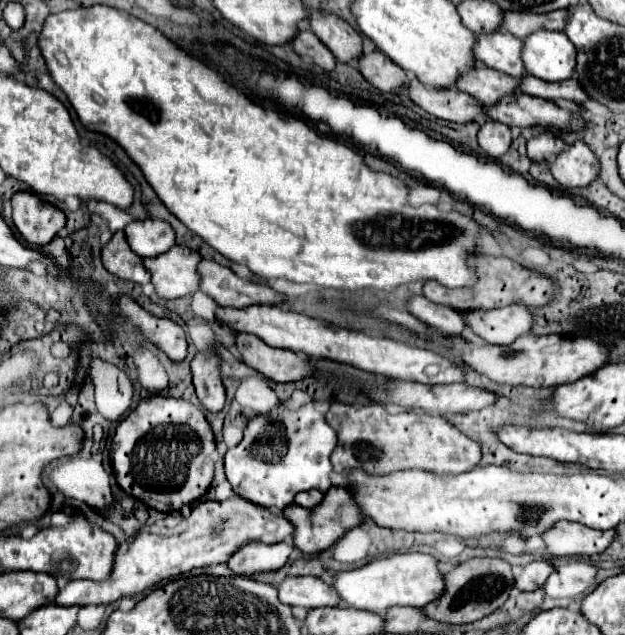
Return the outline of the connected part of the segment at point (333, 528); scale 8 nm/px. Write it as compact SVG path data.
M331 487L325 493L325 499L311 509L291 505L285 509L285 517L289 517L295 525L295 541L293 543L303 553L309 553L309 555L327 551L347 529L357 527L357 525L365 523L365 519L367 519L365 513L361 513L361 509L357 509L357 505L353 505L353 493L349 493L349 489L345 489L345 487Z

